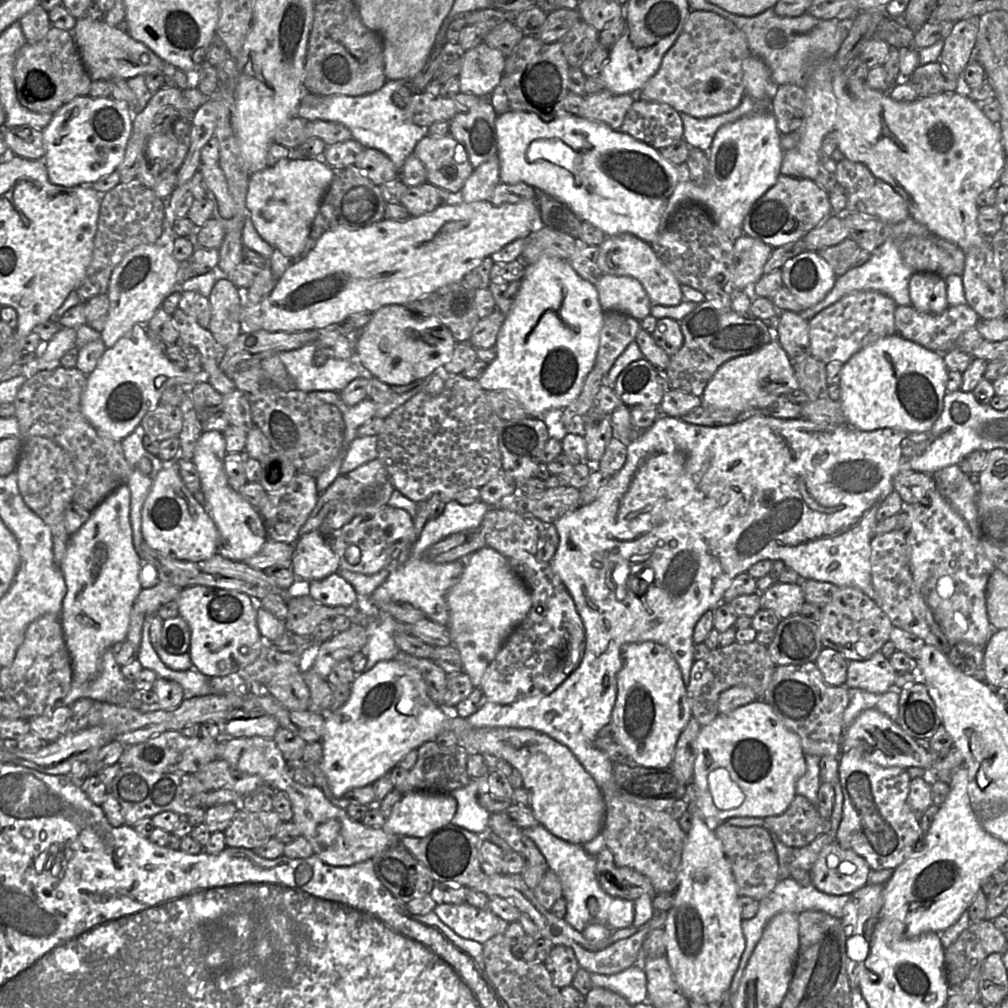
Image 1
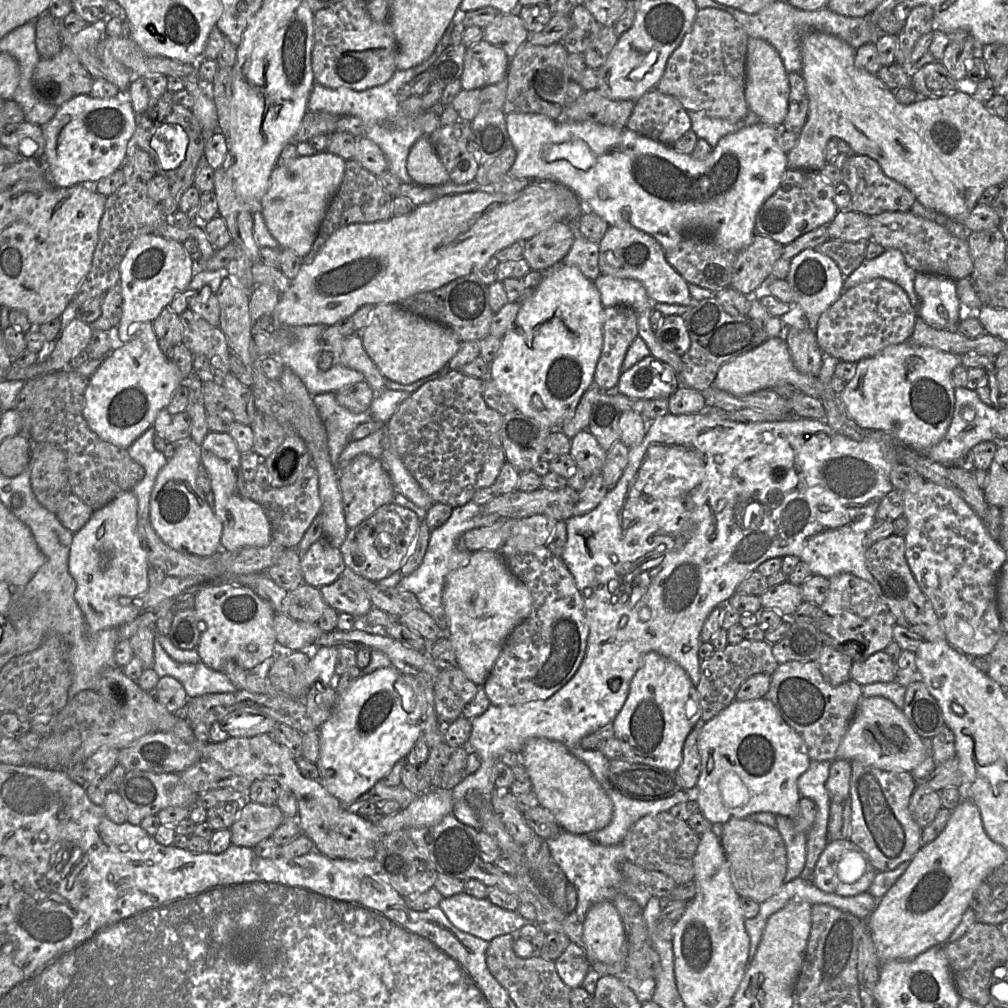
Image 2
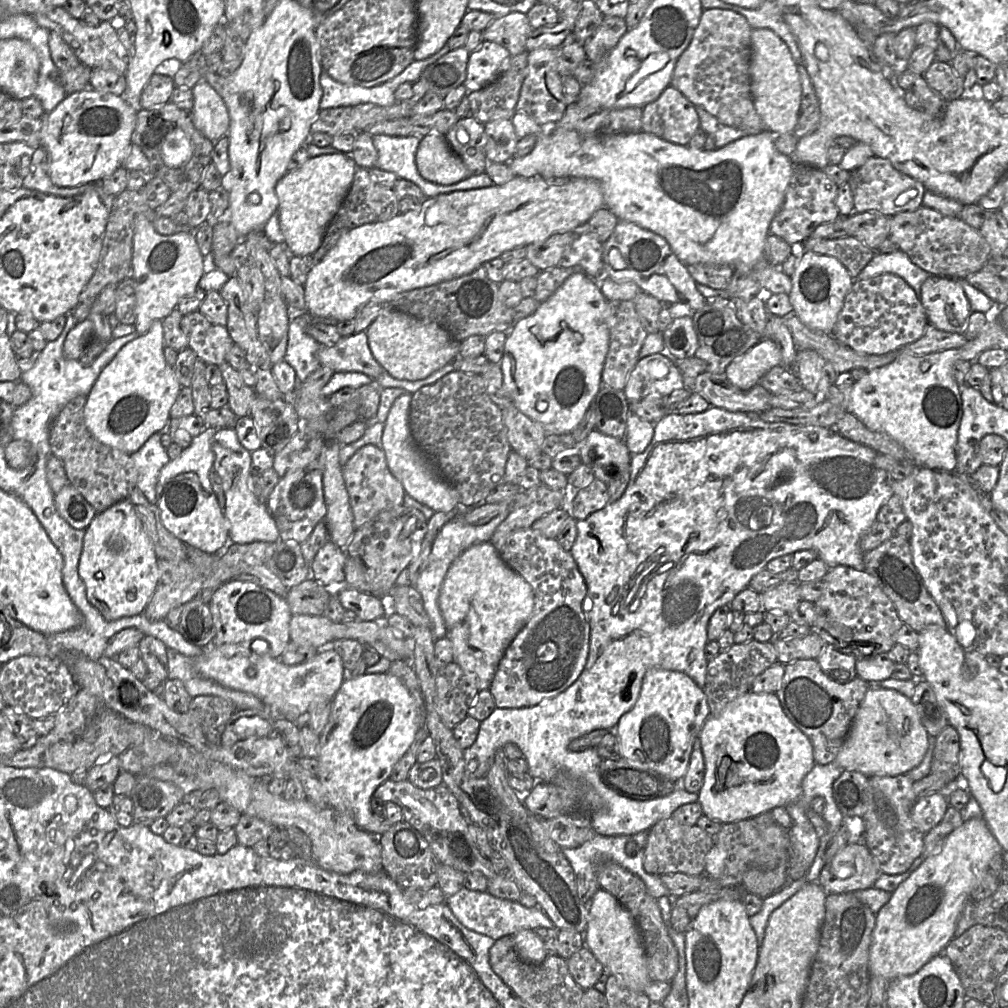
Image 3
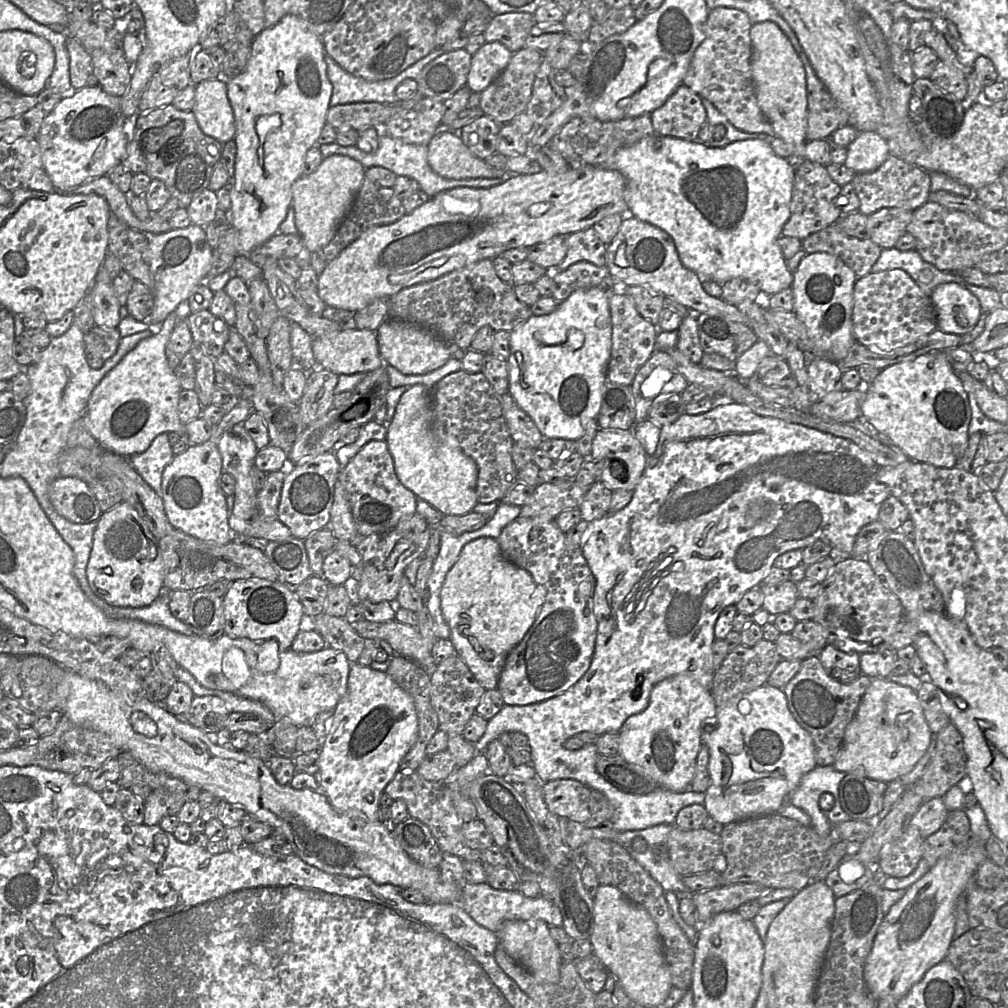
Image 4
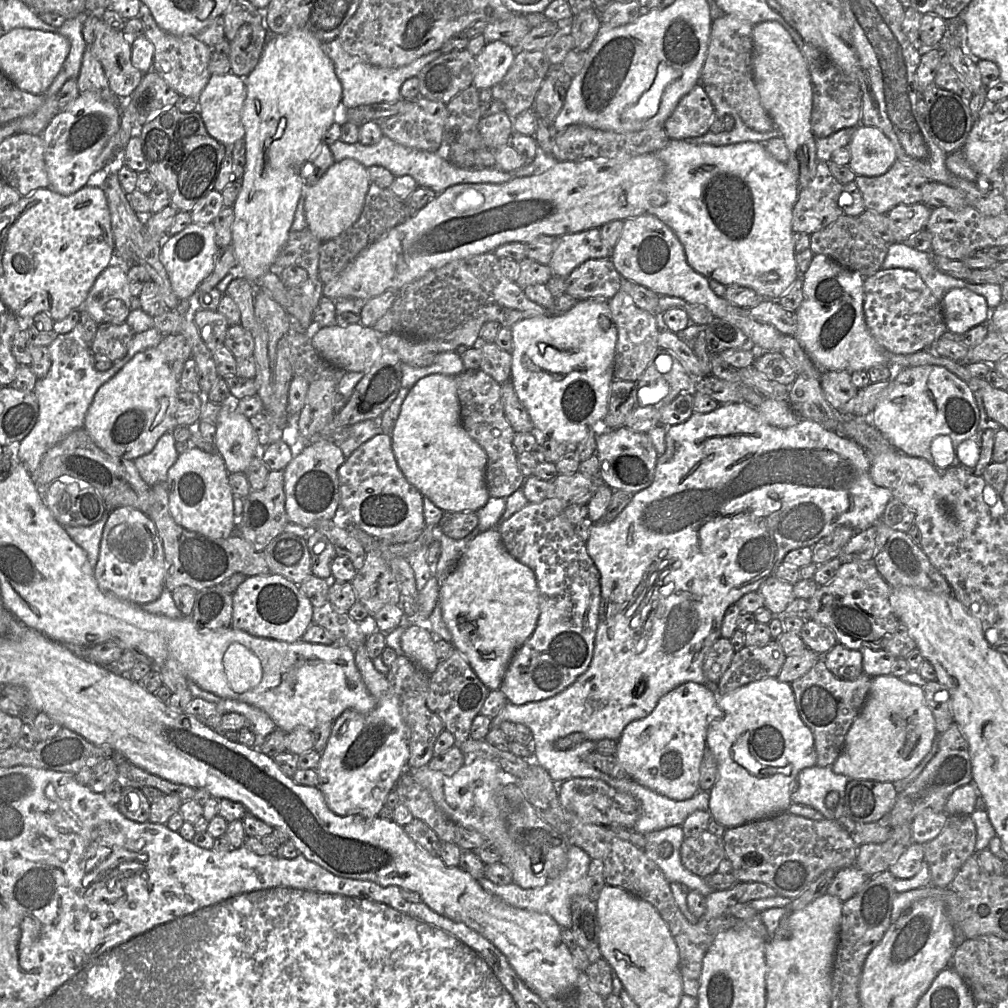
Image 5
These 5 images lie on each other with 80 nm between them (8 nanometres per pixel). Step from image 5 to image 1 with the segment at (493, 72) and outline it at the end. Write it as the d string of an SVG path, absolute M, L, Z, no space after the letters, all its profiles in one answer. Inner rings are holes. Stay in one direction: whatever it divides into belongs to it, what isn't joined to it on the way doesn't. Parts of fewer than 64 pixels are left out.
M484 42L465 51L457 77L460 93L488 97L500 83L505 63L503 53Z

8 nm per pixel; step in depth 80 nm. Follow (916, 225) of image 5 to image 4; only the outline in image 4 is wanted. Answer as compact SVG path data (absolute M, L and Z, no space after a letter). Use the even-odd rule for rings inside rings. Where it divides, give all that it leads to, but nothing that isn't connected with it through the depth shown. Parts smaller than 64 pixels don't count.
M882 208L868 215L868 236L882 249L894 247L898 239L907 233L912 216L912 210Z

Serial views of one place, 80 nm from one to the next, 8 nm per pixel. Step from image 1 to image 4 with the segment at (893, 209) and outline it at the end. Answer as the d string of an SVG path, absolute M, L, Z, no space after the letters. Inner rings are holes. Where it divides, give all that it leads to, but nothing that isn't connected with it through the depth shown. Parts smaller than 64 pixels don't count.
M892 155L873 171L855 173L851 183L860 200L858 212L865 215L894 207L914 211L928 201L931 192L929 172Z

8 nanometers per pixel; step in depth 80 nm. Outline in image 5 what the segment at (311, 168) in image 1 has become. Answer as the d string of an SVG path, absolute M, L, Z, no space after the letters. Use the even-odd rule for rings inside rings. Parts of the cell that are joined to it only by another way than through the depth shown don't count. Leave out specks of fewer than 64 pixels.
M346 158L335 161L314 185L306 189L304 211L310 232L325 242L354 224L362 212L369 184L367 168L357 160Z

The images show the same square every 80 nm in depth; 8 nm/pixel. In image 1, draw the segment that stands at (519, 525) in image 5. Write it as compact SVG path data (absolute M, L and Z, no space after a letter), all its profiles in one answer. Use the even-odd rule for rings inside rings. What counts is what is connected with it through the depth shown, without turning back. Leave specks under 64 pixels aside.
M517 552L508 559L531 593L531 608L489 665L480 685L485 700L498 704L553 692L578 666L585 648L585 628L573 597L549 562Z

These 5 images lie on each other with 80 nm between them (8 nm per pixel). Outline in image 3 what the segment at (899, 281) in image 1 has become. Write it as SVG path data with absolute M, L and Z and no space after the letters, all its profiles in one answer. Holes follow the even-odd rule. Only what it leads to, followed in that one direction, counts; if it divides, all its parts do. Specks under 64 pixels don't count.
M898 250L890 253L875 253L855 280L863 280L885 273L896 274L903 278L919 298L921 285L931 276L930 273L914 264L905 252Z

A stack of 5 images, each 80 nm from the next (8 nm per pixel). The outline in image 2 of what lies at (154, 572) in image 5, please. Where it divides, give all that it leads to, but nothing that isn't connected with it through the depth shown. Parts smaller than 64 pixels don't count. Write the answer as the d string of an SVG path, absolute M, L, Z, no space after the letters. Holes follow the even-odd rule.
M132 491L124 492L105 507L94 511L87 524L74 533L68 569L76 583L75 601L92 633L107 628L120 628L139 615L139 598L149 589L149 563L138 533L138 501Z

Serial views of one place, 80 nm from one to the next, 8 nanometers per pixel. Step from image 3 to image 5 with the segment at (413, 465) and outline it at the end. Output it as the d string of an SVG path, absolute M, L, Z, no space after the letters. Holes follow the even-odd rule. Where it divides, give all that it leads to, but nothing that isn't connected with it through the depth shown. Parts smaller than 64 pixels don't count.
M432 374L418 380L409 389L390 436L406 480L442 511L477 512L487 503L487 455L461 424L455 375Z

